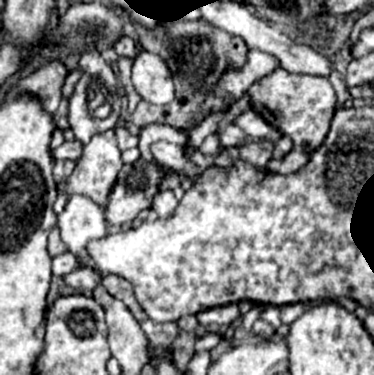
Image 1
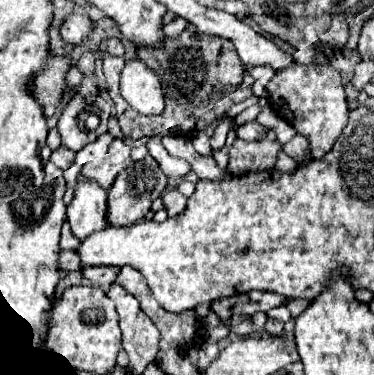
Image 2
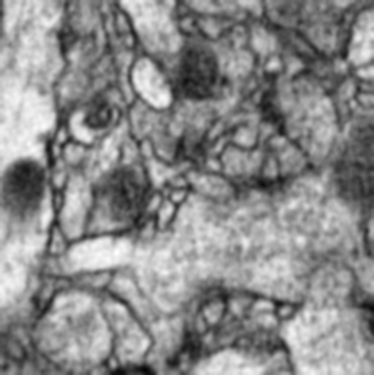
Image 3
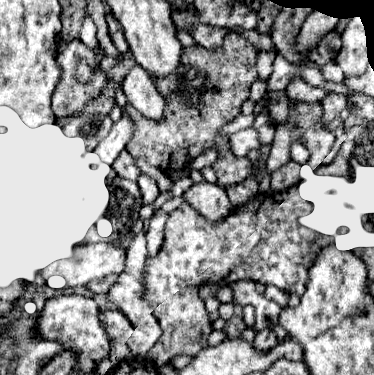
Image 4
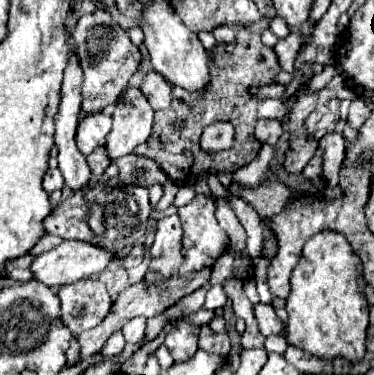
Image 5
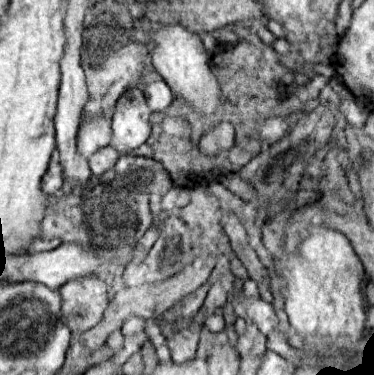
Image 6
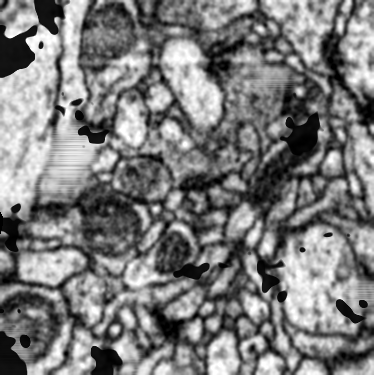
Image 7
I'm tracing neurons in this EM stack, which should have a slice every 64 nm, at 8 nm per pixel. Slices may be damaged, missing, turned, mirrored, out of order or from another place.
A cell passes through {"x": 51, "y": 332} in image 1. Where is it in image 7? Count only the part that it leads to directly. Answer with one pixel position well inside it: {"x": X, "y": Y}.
{"x": 86, "y": 291}

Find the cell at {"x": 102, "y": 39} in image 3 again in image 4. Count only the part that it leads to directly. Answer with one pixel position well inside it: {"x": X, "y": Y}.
{"x": 88, "y": 32}

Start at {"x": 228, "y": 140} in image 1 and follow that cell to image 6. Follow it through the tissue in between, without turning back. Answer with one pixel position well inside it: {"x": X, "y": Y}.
{"x": 274, "y": 130}

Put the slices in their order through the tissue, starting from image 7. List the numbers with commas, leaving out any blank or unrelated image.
7, 6, 5, 4, 3, 2, 1

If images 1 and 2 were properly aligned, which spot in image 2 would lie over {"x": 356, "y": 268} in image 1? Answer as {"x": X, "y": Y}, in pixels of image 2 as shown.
{"x": 366, "y": 262}

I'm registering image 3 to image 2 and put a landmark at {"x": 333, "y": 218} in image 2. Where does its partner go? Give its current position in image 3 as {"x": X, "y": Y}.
{"x": 323, "y": 224}

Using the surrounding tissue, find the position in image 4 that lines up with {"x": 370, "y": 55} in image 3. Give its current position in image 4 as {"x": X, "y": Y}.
{"x": 362, "y": 63}

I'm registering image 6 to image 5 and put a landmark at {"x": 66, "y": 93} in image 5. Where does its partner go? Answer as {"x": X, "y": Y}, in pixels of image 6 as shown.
{"x": 66, "y": 93}

